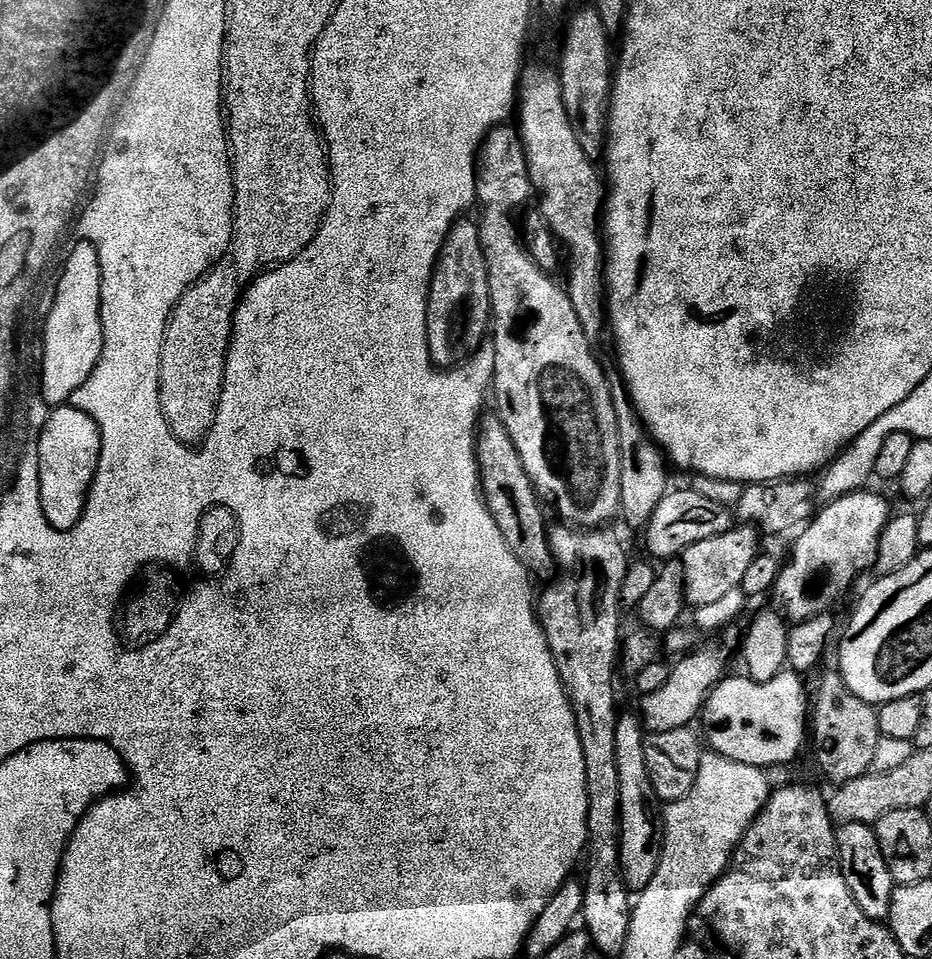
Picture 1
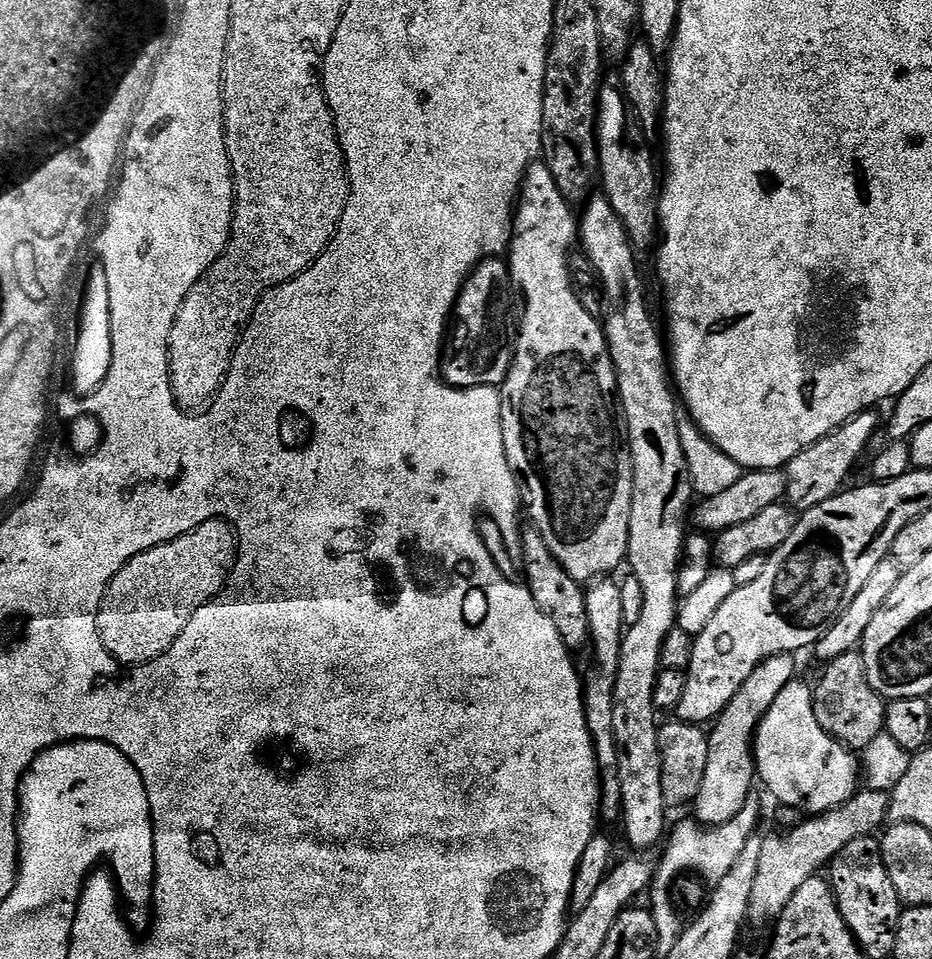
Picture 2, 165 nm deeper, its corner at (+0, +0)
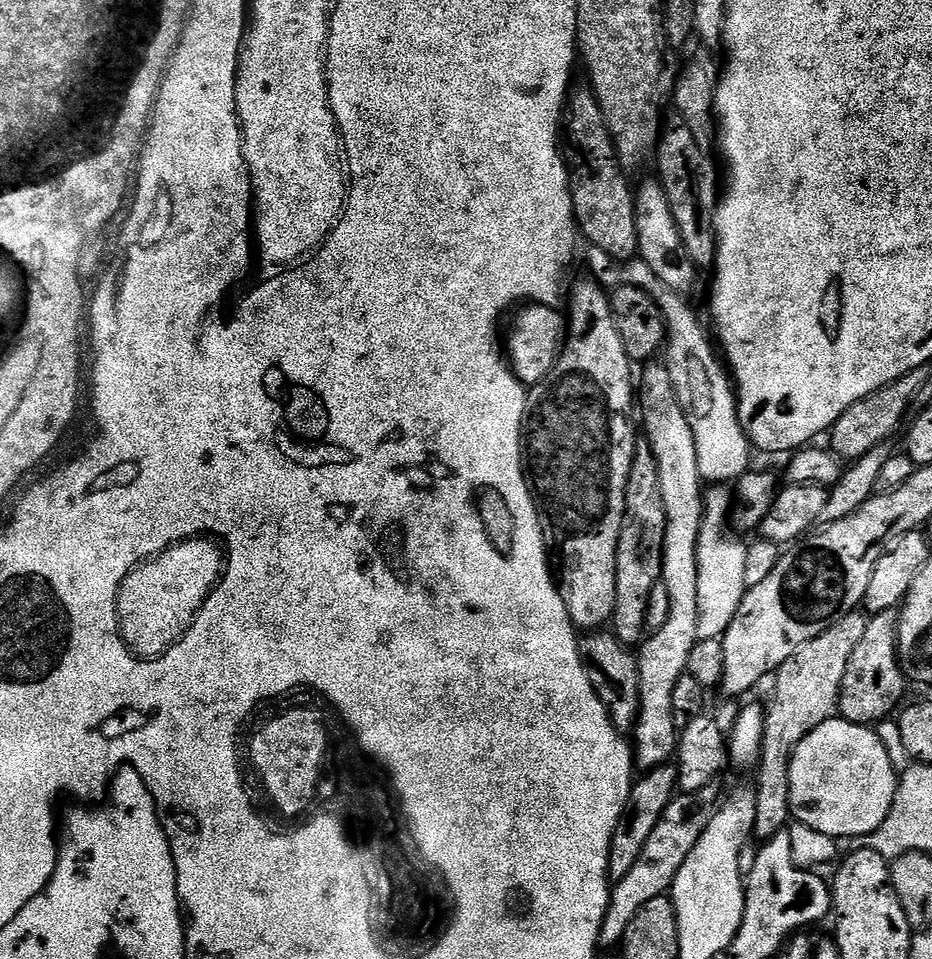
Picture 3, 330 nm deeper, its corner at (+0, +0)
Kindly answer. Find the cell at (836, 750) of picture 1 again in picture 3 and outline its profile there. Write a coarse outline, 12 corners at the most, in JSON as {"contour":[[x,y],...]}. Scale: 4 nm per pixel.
{"contour":[[875,613],[850,654],[838,712],[875,725],[897,711],[900,614]]}

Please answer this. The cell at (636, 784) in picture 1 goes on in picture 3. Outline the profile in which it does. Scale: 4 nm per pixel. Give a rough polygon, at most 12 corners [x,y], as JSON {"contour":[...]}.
{"contour":[[698,570],[663,571],[670,618],[638,648],[634,760],[676,755],[674,686],[698,639]]}

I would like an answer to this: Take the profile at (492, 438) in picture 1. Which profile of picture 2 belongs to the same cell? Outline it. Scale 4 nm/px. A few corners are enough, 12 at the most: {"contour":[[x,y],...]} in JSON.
{"contour":[[540,532],[521,533],[531,596],[576,652],[589,645],[585,591]]}

